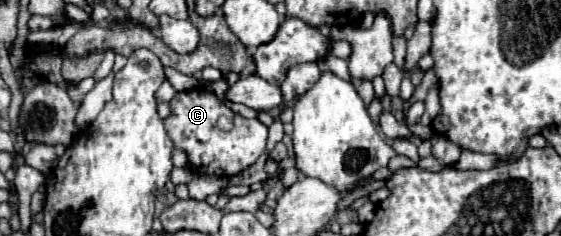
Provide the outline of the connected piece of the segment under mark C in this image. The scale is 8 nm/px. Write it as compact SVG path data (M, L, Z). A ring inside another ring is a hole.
M194 88L176 92L170 100L170 116L164 118L166 132L174 148L182 148L190 160L190 168L196 174L212 174L212 176L234 176L252 166L258 156L266 150L268 128L260 120L248 120L236 112L232 112L218 96L206 88ZM228 116L234 122L230 132L218 128L218 118Z

